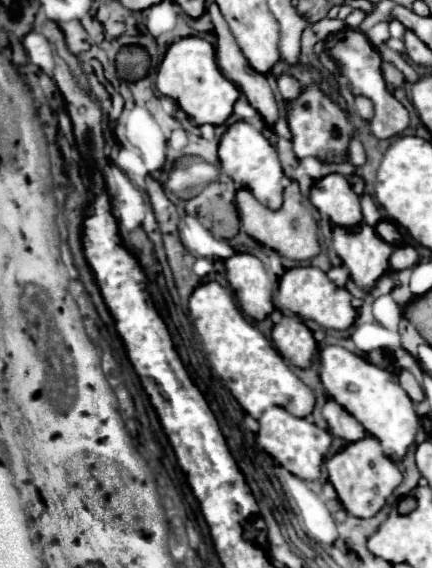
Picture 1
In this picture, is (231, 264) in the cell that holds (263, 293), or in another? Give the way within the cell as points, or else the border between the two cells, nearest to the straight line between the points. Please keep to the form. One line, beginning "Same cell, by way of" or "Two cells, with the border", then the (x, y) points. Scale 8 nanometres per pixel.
Same cell, by way of (242, 283)

